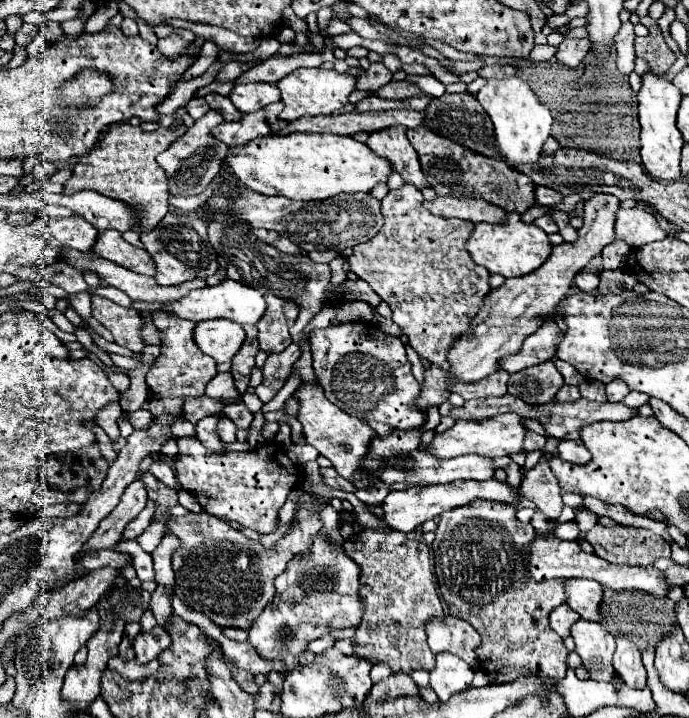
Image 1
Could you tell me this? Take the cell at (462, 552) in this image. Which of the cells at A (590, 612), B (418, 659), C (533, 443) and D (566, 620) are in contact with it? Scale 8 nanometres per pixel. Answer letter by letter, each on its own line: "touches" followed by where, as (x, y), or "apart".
A: touches (563, 591)
B: touches (436, 579)
C: apart
D: touches (548, 621)

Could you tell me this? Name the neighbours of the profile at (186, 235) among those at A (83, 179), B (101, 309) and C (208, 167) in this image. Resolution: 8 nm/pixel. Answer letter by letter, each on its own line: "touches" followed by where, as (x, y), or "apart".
A: touches (157, 224)
B: apart
C: apart

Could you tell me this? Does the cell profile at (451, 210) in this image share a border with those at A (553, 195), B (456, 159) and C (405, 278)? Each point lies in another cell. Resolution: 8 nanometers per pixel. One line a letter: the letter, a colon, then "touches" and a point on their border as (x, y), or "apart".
A: apart
B: touches (476, 197)
C: touches (445, 217)

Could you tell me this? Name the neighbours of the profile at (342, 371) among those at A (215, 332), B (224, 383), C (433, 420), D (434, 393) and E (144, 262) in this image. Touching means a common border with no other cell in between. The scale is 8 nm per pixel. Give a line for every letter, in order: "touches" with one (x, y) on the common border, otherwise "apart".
A: apart
B: apart
C: touches (426, 419)
D: touches (417, 401)
E: apart

